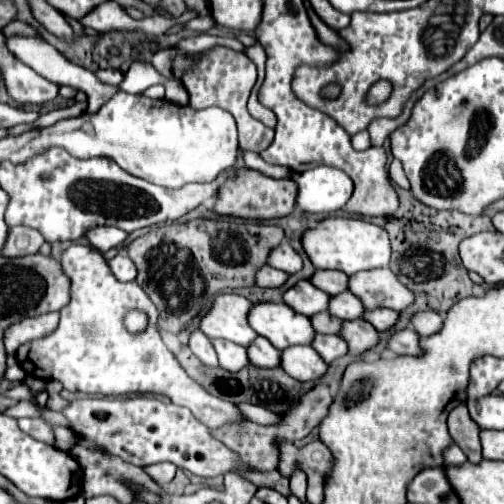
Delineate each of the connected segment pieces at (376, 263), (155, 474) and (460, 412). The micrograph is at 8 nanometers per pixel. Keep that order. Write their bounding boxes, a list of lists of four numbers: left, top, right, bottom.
[[301,217,389,275],[143,463,177,485],[449,405,481,463]]

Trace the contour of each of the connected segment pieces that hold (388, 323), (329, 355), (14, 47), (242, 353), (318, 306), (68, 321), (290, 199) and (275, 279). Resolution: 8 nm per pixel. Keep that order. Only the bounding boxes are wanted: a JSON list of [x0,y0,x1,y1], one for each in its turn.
[[363,309,399,331],[311,333,347,363],[7,35,121,113],[211,339,249,371],[283,281,329,317],[17,245,241,429],[215,169,297,219],[255,265,287,287]]

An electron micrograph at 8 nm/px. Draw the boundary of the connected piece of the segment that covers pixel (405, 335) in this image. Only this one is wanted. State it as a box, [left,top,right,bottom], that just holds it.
[387,329,421,355]

